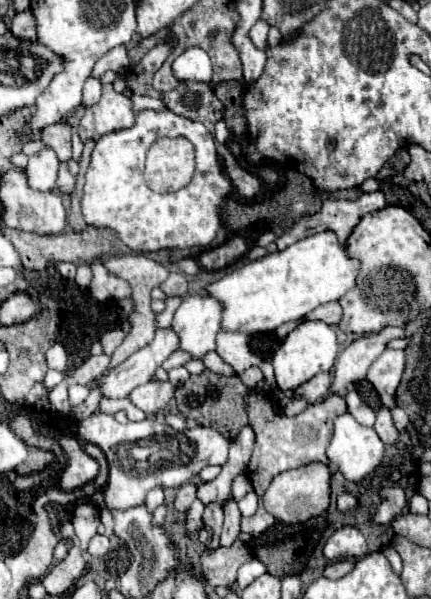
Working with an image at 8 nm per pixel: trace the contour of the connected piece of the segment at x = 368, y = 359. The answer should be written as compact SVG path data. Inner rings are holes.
M386 327L380 333L358 337L348 347L344 347L336 359L336 375L334 375L332 387L328 389L328 393L322 399L326 399L328 395L334 395L334 393L344 395L350 385L362 381L366 377L368 367L386 349L386 343L396 337L404 337L404 329Z

